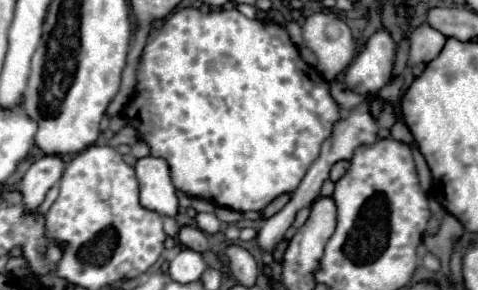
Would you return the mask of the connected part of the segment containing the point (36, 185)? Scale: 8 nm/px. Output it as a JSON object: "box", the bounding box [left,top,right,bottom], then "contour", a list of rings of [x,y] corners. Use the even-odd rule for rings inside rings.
{"box":[19,155,65,211],"contour":[[[43,155],[29,167],[19,185],[23,193],[23,205],[27,211],[43,203],[47,191],[61,179],[63,169],[65,161],[59,155]]]}

